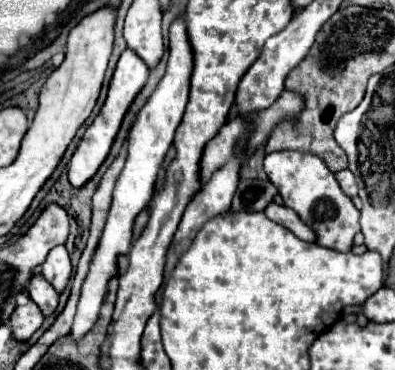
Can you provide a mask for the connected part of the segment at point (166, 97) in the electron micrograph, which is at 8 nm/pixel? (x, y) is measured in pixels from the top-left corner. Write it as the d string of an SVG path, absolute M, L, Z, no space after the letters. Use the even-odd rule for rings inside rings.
M178 16L172 24L170 24L170 44L168 44L168 64L166 64L166 72L160 78L158 86L154 88L154 92L150 94L150 98L146 100L144 108L140 110L132 132L130 132L130 142L128 142L128 160L126 166L116 182L114 188L114 200L108 212L108 220L98 244L98 252L94 254L94 260L90 264L90 272L84 280L84 288L80 294L80 304L78 304L78 312L72 324L70 334L74 336L74 340L78 340L80 336L84 336L84 332L88 332L92 328L92 324L96 322L96 316L100 312L100 304L104 300L106 294L106 284L112 276L116 276L116 258L120 254L128 254L130 250L130 240L132 240L132 222L138 216L138 212L150 202L152 198L152 190L154 190L154 182L156 182L156 174L158 168L166 156L168 146L174 140L176 128L182 120L186 102L188 102L188 92L190 92L190 76L194 70L194 52L188 40L188 30L186 30L186 22L182 16Z

